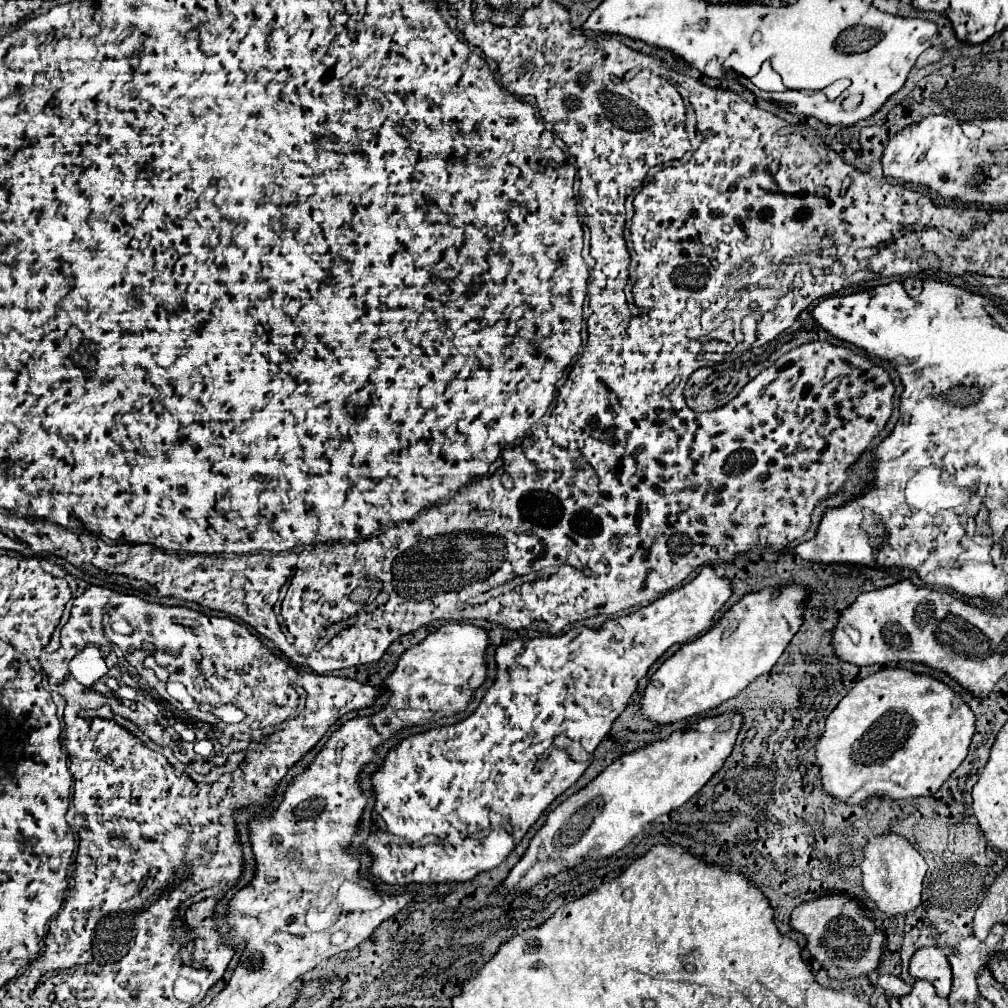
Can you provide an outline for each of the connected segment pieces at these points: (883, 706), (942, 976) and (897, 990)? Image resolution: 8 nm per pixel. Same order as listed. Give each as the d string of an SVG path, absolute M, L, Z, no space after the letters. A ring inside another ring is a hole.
M884 668L854 684L826 720L826 730L816 744L824 790L850 804L870 796L888 794L894 800L932 796L946 778L964 762L974 736L974 714L968 704L944 682L930 674L914 674L904 668Z
M942 946L920 948L910 960L910 976L934 984L938 996L948 996L952 990L952 968Z
M890 974L880 976L880 978L878 978L878 986L880 986L886 994L892 994L892 996L898 996L898 998L906 996L906 994L912 990L910 984L906 984L902 978L890 976Z

